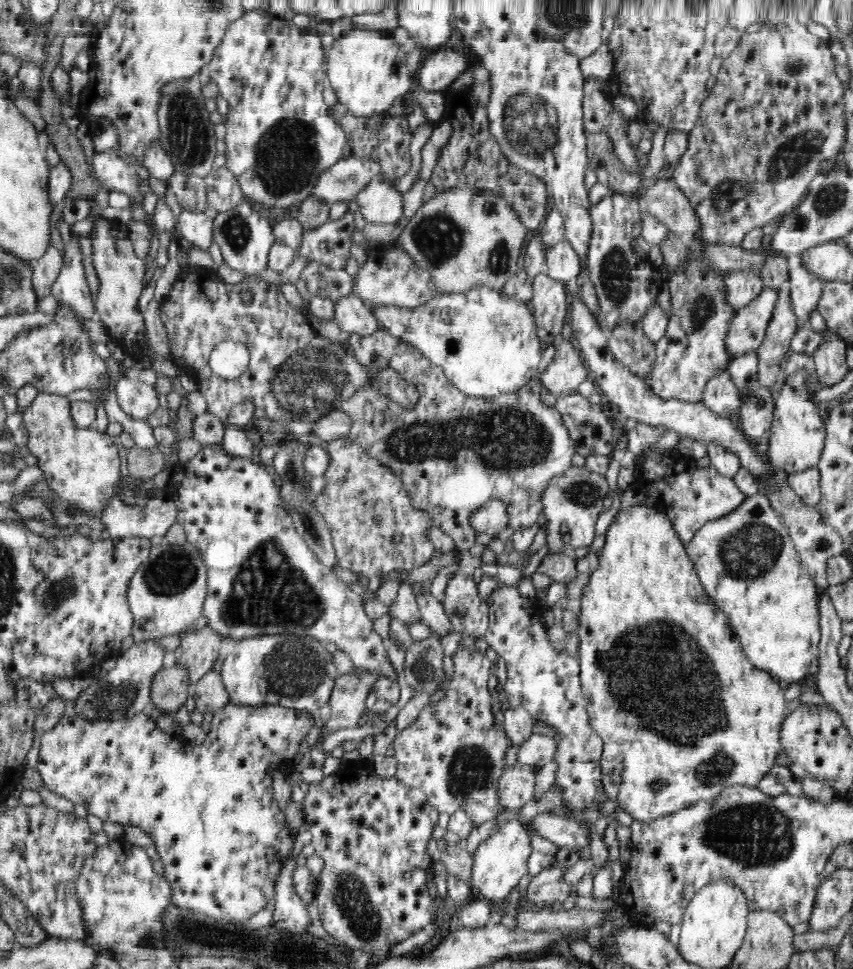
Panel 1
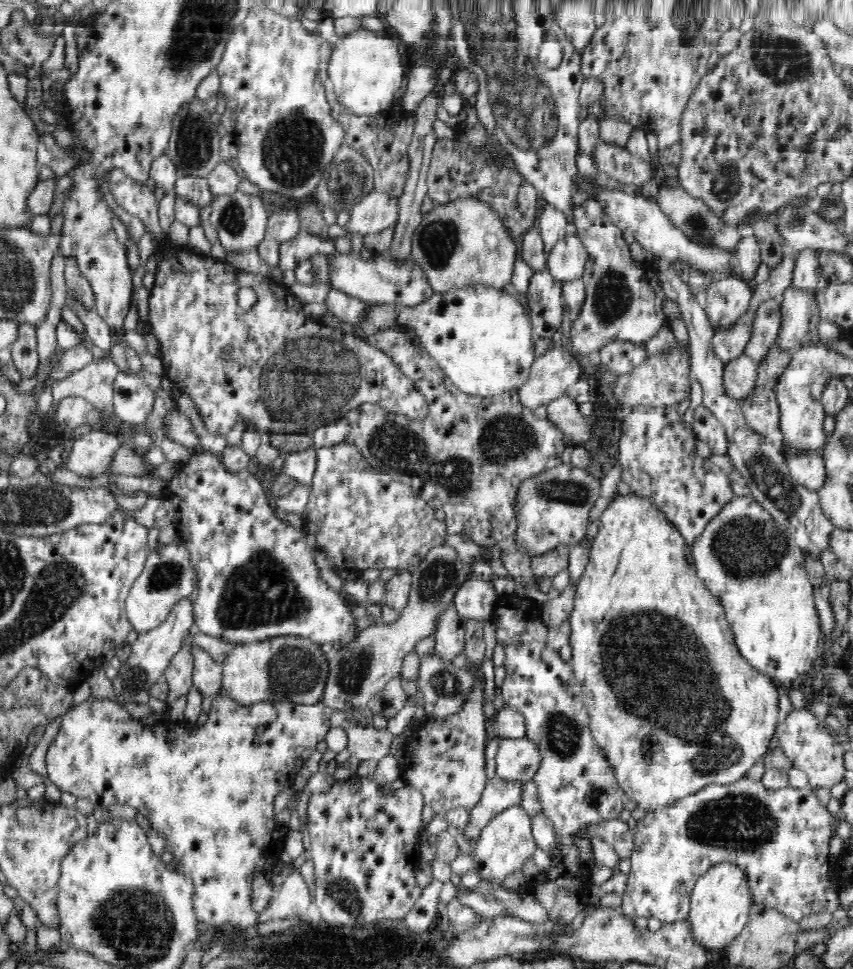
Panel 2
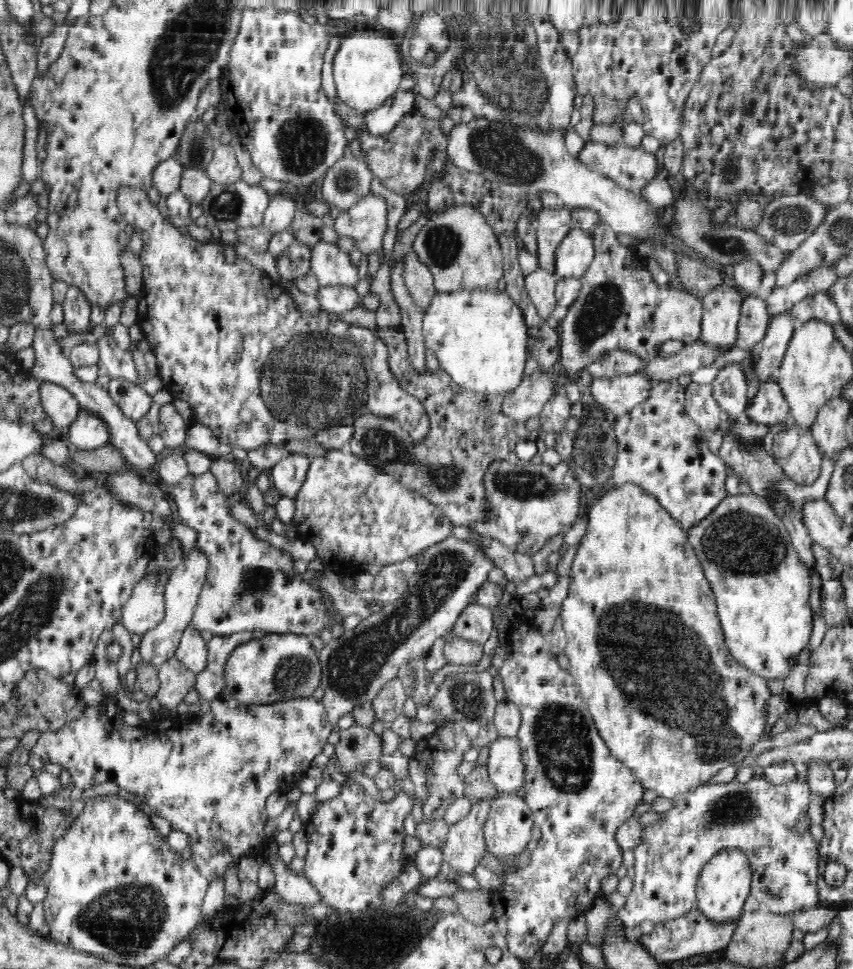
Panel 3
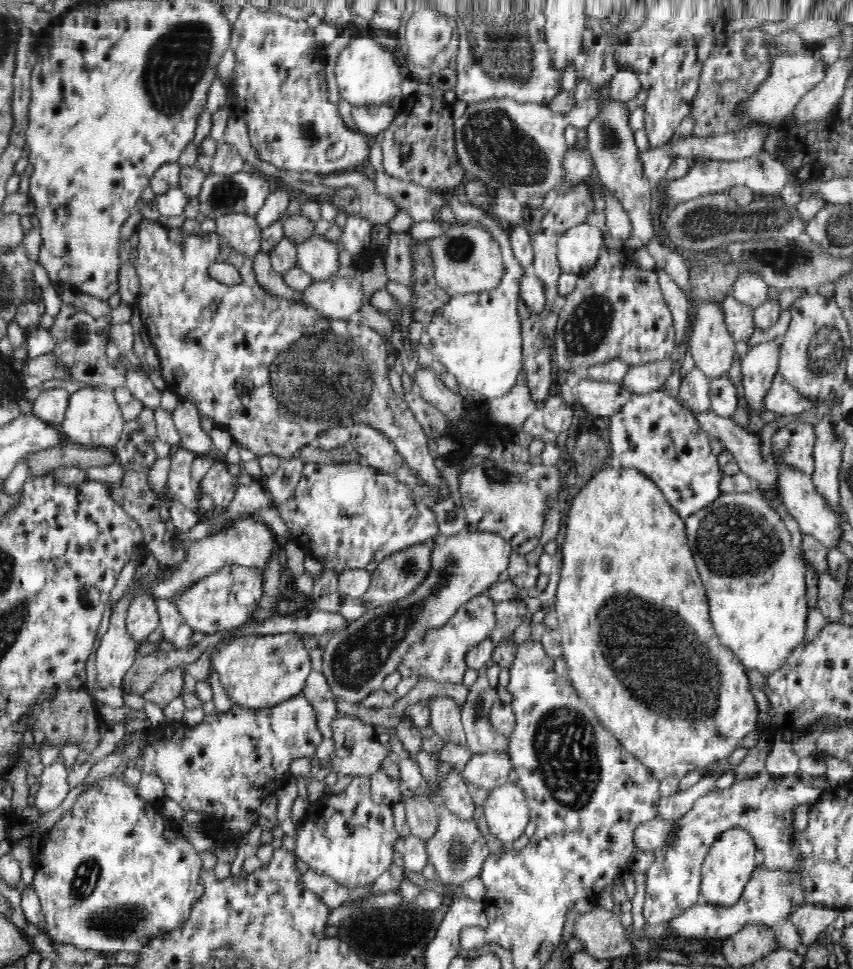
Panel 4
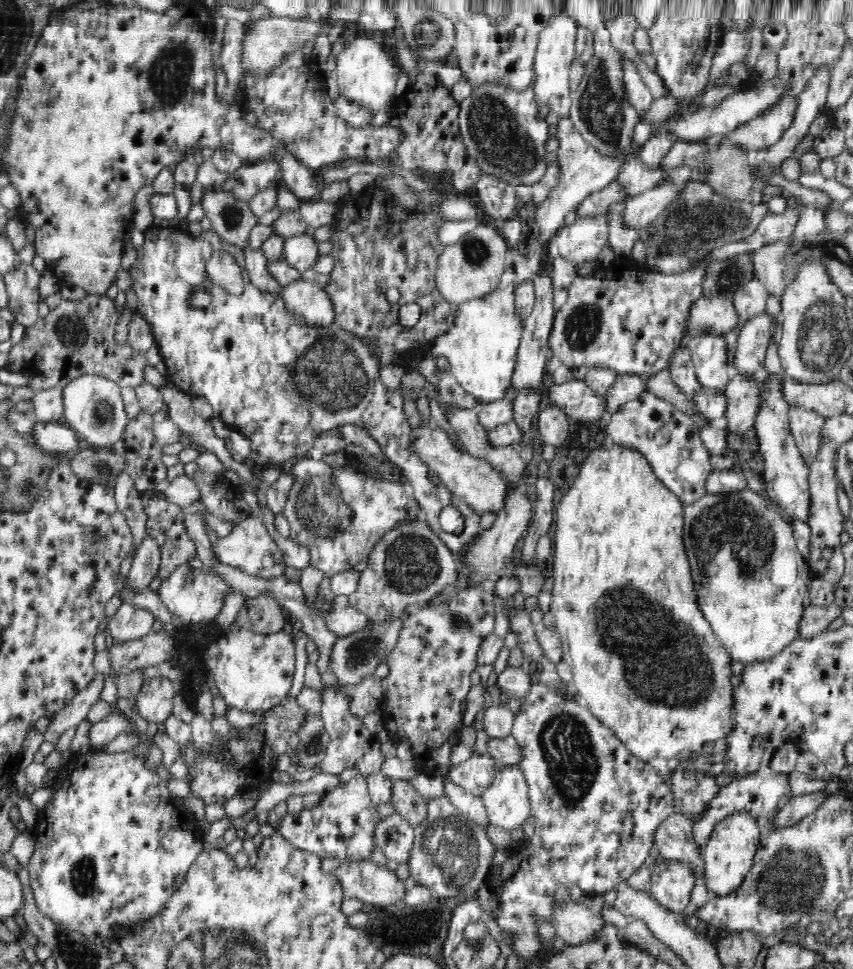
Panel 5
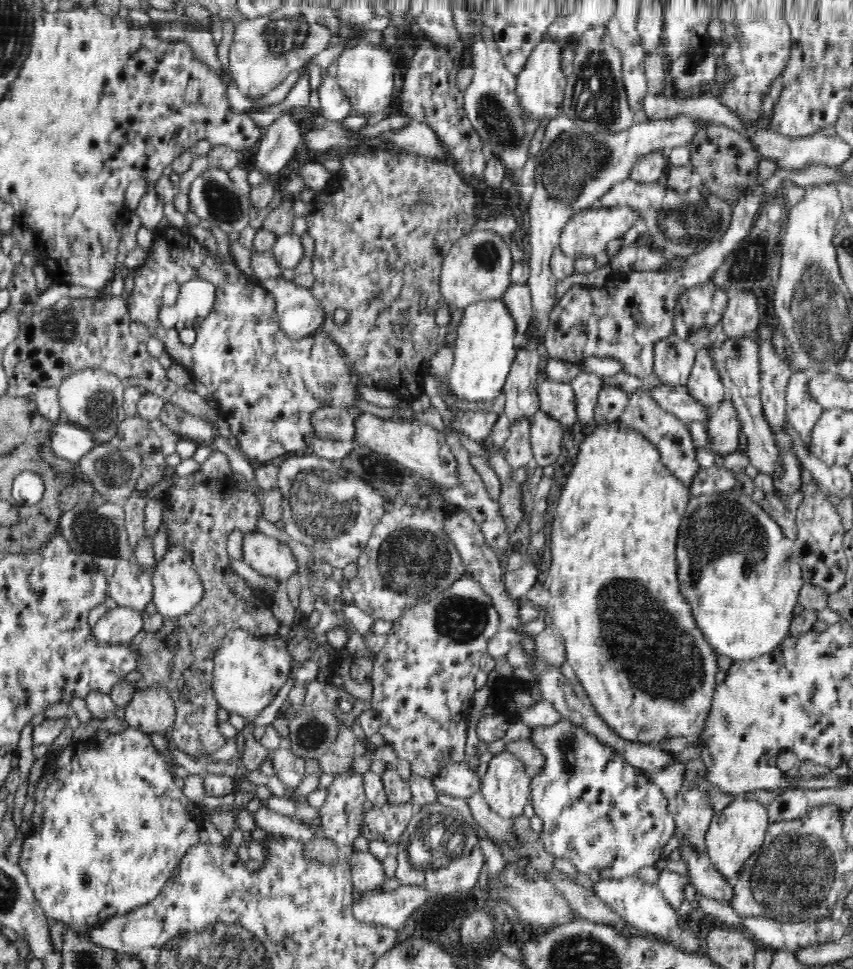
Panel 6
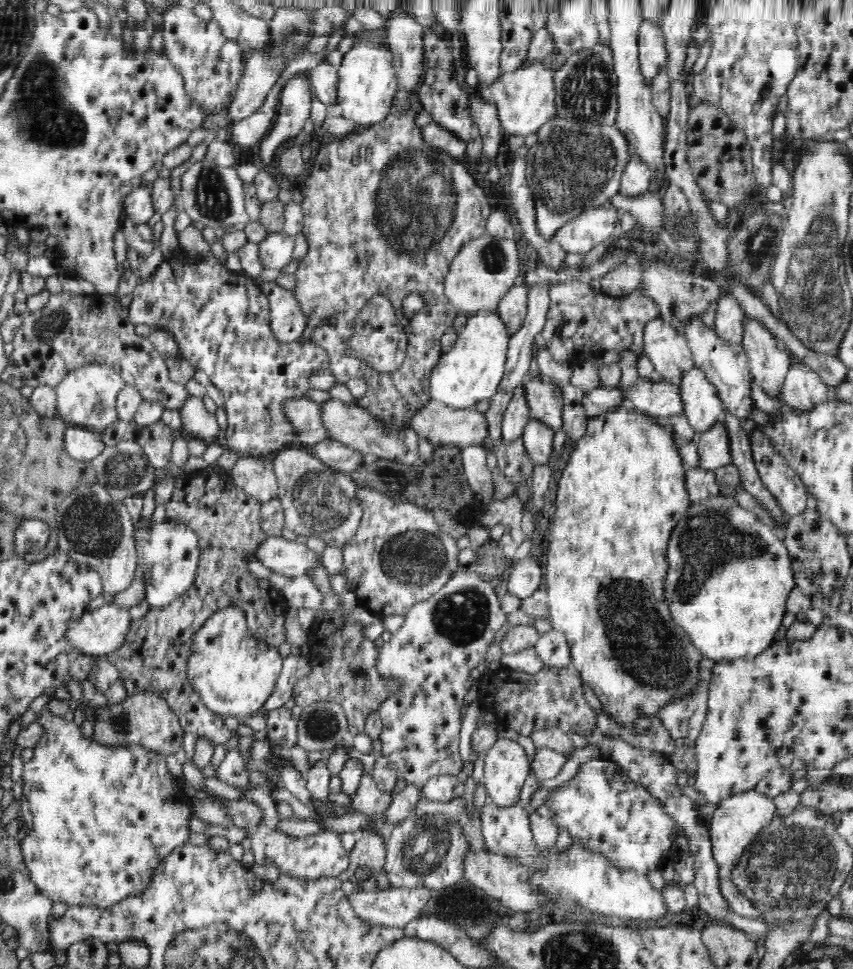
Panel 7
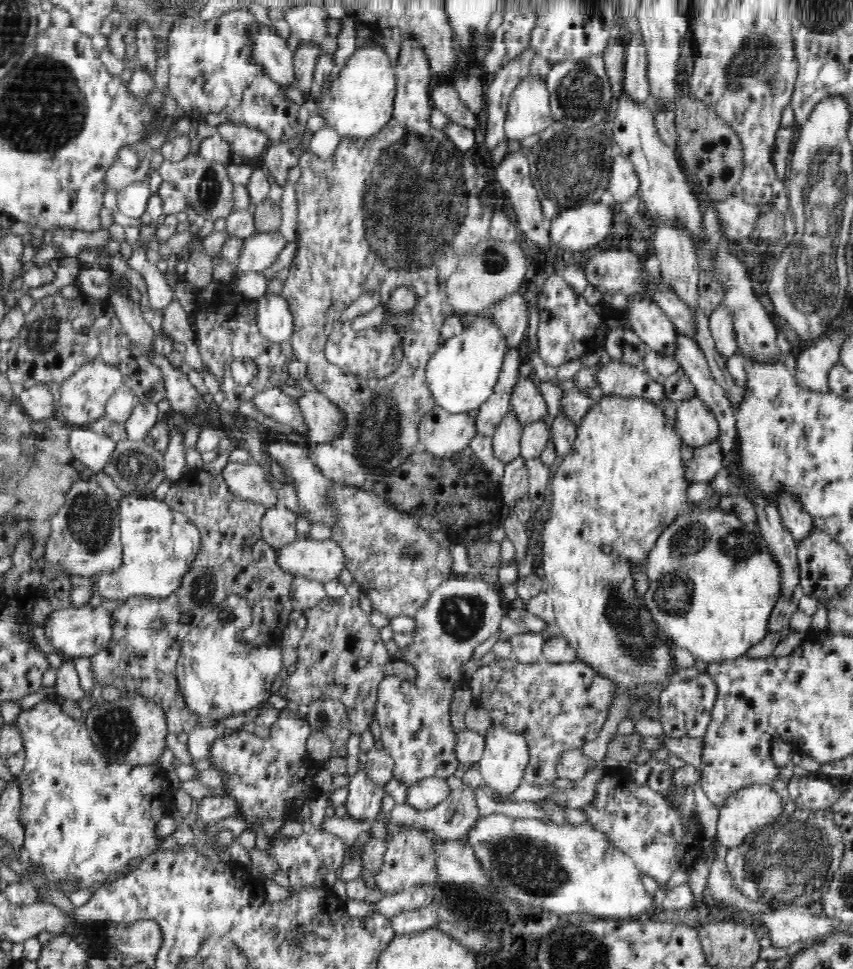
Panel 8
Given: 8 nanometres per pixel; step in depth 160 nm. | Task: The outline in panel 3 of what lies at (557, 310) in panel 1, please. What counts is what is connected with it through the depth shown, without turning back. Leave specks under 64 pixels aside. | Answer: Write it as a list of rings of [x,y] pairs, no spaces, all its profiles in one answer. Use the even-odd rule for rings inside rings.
[[[541,268],[524,277],[526,292],[538,309],[538,314],[544,320],[548,320],[557,306],[557,298],[555,297],[556,280],[555,274],[548,274]]]

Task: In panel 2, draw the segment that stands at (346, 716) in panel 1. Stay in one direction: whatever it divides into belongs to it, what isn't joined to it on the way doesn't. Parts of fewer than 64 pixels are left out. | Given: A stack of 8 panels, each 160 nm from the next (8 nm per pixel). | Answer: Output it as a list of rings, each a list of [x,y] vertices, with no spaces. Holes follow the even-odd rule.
[[[444,543],[443,545],[431,548],[420,563],[412,566],[411,573],[413,579],[411,589],[409,590],[406,604],[400,610],[400,616],[392,624],[383,624],[383,621],[378,621],[374,626],[366,626],[364,630],[358,631],[356,637],[349,643],[341,645],[340,650],[332,650],[326,655],[328,672],[320,702],[324,703],[331,710],[365,709],[370,700],[384,688],[389,680],[401,676],[401,664],[408,654],[416,652],[418,642],[435,634],[435,630],[440,625],[442,612],[446,608],[454,606],[454,598],[456,598],[458,588],[466,580],[473,577],[472,572],[472,565],[458,559],[452,546]]]

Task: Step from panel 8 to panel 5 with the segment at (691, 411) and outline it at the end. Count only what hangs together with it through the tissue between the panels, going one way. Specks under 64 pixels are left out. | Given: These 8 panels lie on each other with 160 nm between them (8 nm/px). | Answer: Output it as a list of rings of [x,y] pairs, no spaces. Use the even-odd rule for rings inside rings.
[[[702,332],[688,338],[687,345],[700,387],[724,390],[732,380],[732,372],[728,366],[727,343],[723,336]]]

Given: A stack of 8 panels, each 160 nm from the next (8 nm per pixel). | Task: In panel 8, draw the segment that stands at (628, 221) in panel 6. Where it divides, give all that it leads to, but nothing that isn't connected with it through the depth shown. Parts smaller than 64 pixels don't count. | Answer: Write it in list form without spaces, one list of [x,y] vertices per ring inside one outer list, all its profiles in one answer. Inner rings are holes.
[[[606,189],[598,202],[569,204],[566,208],[560,209],[558,214],[549,220],[549,240],[558,244],[560,248],[568,248],[572,252],[582,252],[592,248],[600,240],[604,240],[612,228],[613,210],[610,205],[613,202],[615,202],[613,194]]]

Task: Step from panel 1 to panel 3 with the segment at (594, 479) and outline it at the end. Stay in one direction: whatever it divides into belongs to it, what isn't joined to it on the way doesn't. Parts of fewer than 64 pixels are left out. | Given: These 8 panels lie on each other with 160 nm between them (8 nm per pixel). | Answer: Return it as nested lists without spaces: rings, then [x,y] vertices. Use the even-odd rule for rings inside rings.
[[[496,460],[484,473],[484,499],[486,499],[483,517],[472,521],[469,524],[470,530],[480,534],[480,536],[494,538],[504,546],[531,557],[536,554],[546,541],[555,534],[564,534],[569,529],[576,518],[580,506],[581,486],[576,475],[565,461],[561,461],[555,466],[543,462],[518,462]]]

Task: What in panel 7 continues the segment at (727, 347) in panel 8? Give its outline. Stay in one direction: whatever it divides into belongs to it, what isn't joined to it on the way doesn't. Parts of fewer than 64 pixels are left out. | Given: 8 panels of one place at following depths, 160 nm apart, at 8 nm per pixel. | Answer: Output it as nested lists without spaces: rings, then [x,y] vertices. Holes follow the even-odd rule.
[[[724,292],[717,302],[715,333],[726,343],[732,345],[741,343],[745,318],[745,310],[739,302],[732,295]]]

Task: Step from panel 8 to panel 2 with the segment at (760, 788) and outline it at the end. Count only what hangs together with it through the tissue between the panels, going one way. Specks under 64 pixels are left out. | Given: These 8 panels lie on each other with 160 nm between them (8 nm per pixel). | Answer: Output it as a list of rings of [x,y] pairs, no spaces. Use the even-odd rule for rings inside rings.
[[[720,862],[708,868],[695,882],[691,895],[688,920],[696,941],[706,945],[712,953],[722,952],[745,925],[752,901],[745,871],[736,862]]]

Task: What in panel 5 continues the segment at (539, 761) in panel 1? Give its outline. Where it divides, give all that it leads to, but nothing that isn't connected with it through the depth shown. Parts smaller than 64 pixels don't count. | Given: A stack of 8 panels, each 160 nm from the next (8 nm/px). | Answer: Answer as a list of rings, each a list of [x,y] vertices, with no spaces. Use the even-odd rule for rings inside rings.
[[[474,753],[459,765],[450,767],[443,778],[470,794],[480,796],[492,782],[497,766],[496,761],[488,753],[484,755]]]

